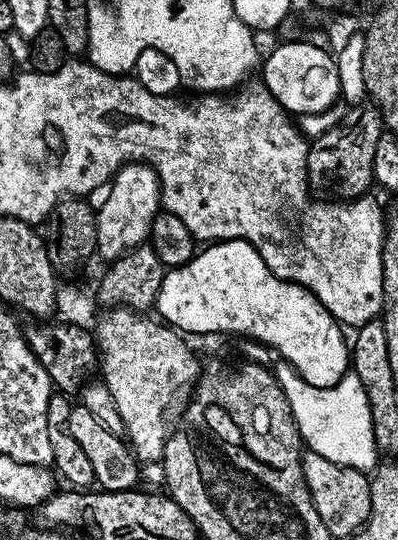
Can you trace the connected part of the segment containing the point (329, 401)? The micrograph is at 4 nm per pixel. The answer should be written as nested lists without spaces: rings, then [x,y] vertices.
[[[276,362],[273,374],[285,393],[287,403],[293,412],[293,422],[301,433],[301,440],[308,452],[323,455],[331,463],[362,471],[376,470],[379,464],[377,440],[371,423],[371,407],[367,403],[367,391],[363,391],[362,380],[352,371],[345,374],[339,383],[326,389],[311,387],[291,366]]]

